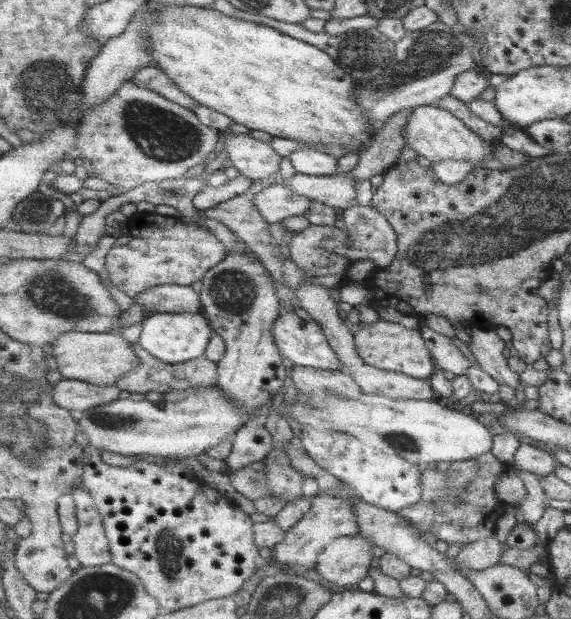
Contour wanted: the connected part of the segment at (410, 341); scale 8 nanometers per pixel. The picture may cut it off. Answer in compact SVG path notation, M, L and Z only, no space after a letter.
M380 319L376 324L359 324L355 327L355 338L361 357L378 369L428 380L439 368L420 330L412 330L402 324Z

